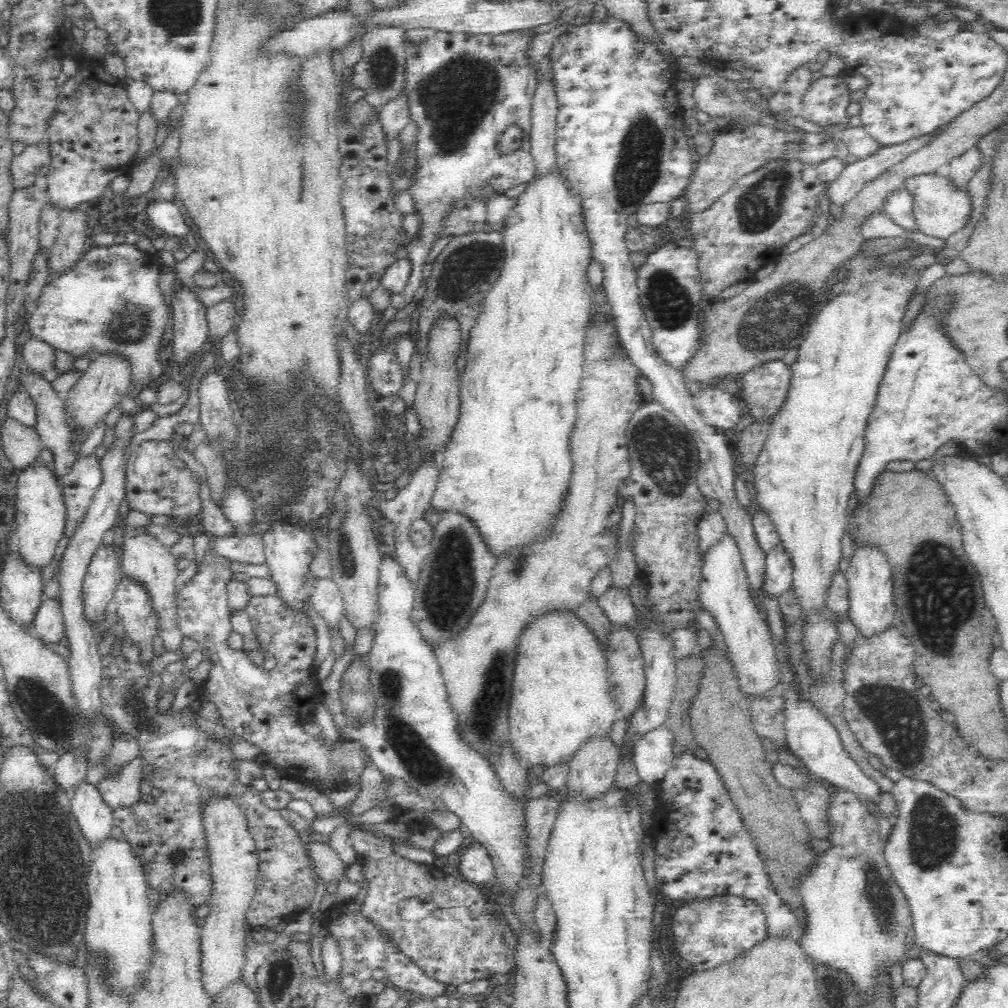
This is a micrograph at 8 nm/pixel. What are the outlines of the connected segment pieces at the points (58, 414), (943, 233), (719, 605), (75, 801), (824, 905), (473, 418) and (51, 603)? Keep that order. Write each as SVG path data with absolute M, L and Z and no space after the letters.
M24 368L20 374L21 387L32 397L35 404L36 422L33 424L39 434L41 446L52 449L54 453L54 474L61 478L63 474L70 472L70 467L76 460L73 456L73 444L71 438L71 426L68 423L68 414L63 397L52 388L52 382L48 382L40 371L28 371Z
M945 170L914 176L906 182L905 189L911 196L916 225L920 227L920 232L928 236L947 239L965 228L968 222L972 220L974 201L972 201L968 185L966 188L963 186L959 188L945 173Z
M726 531L701 557L701 582L699 597L704 609L714 617L726 639L731 663L736 666L740 689L746 696L763 693L779 684L776 653L769 637L768 627L760 610L756 608L744 568L741 551L736 540Z
M84 778L72 788L72 791L70 804L72 814L92 846L111 834L113 808L103 800L98 783L90 784Z
M832 789L832 806L830 806L830 821L834 825L833 839L828 839L832 847L827 850L822 862L808 872L800 880L800 897L808 913L808 926L799 938L802 950L808 955L810 962L816 964L828 963L836 969L842 969L854 977L861 992L872 990L877 983L877 972L888 965L891 968L898 962L904 964L908 960L908 948L914 943L915 932L911 910L907 905L903 892L896 884L883 852L884 843L879 838L878 817L872 809L852 793Z
M557 162L552 170L540 176L534 175L530 182L526 182L524 192L515 198L515 203L511 206L510 214L503 220L501 228L503 238L503 249L505 250L504 266L498 278L493 281L492 287L484 295L482 310L476 318L474 326L470 329L467 338L466 368L461 375L460 384L460 418L450 434L450 442L444 452L440 452L435 457L439 466L439 478L436 490L432 495L430 509L440 512L444 510L456 510L463 514L470 515L471 518L481 528L483 537L488 538L489 546L493 548L495 557L504 554L512 546L519 547L520 544L528 544L536 538L542 536L542 526L550 526L554 515L558 514L559 504L567 486L570 484L572 461L569 451L569 432L575 421L576 405L575 396L579 389L581 374L583 373L583 352L585 345L585 330L590 320L590 306L592 306L592 296L596 294L596 287L588 280L588 264L593 261L592 241L586 229L584 221L584 207L582 201L576 195L576 189L569 184L569 178L563 174Z
M43 596L40 606L35 612L33 627L27 632L43 642L62 643L64 640L64 623L61 600Z

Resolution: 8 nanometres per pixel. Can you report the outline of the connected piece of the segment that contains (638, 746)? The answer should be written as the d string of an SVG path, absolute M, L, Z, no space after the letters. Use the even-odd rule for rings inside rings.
M666 725L647 730L635 742L633 763L640 780L658 784L674 760L674 733Z

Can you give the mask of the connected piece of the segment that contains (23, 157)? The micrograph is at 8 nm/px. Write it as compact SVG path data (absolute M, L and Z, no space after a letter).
M47 143L27 146L22 153L13 155L8 166L12 189L16 191L33 186L38 177L46 177L49 164Z

